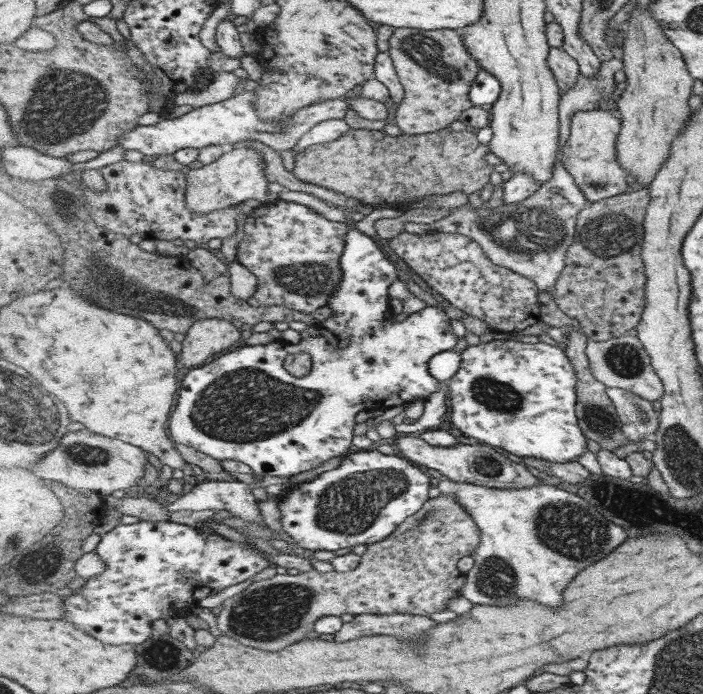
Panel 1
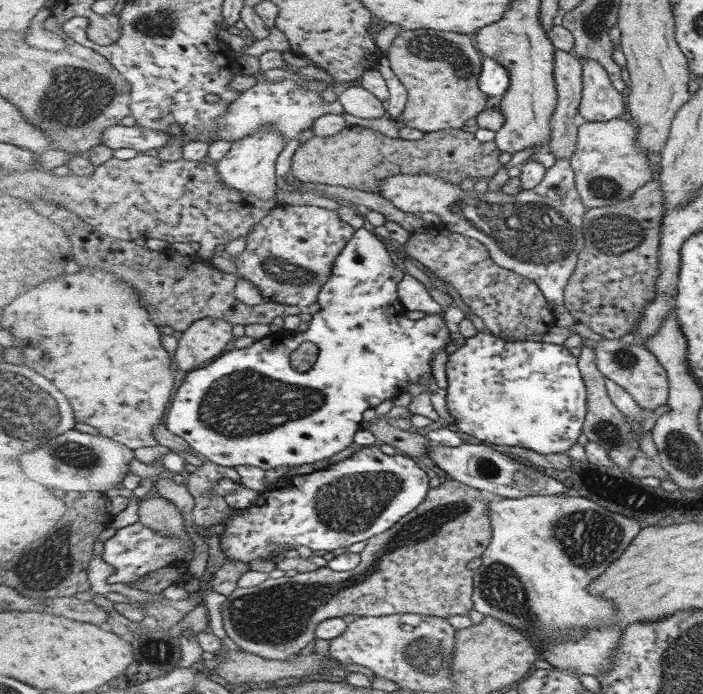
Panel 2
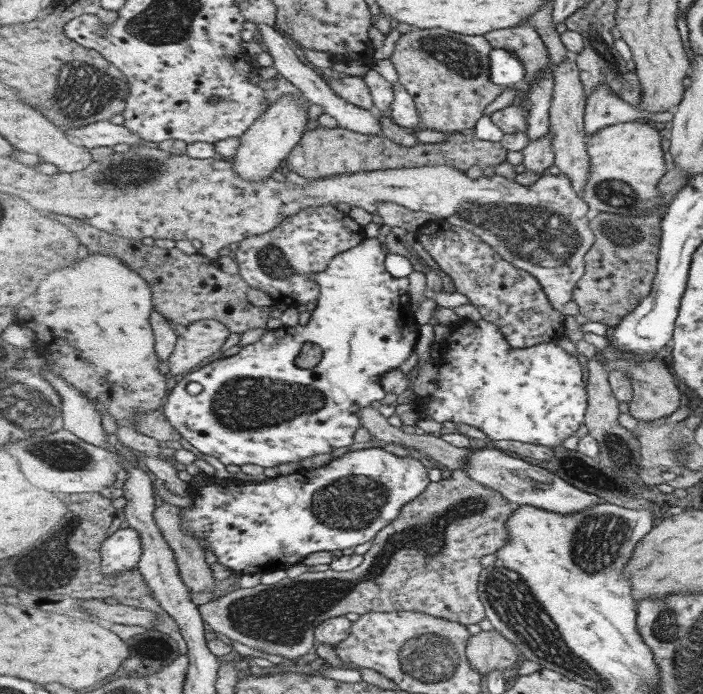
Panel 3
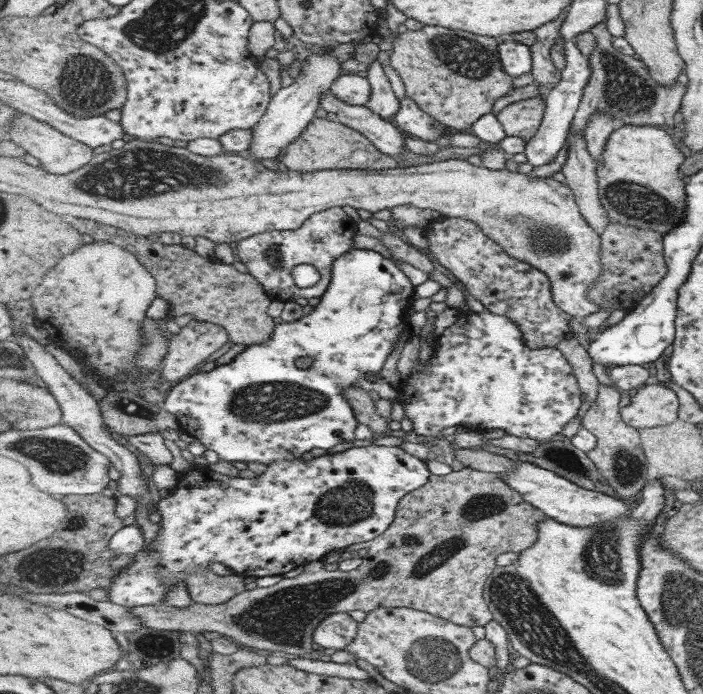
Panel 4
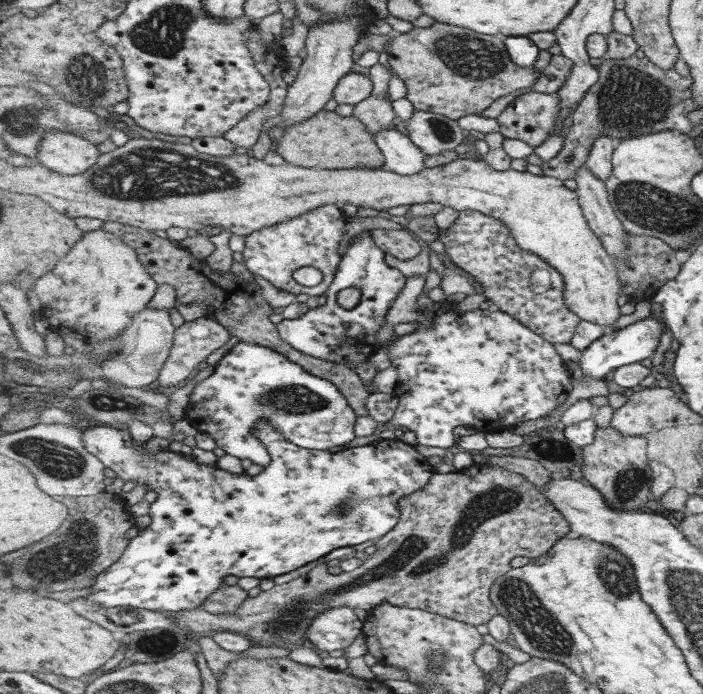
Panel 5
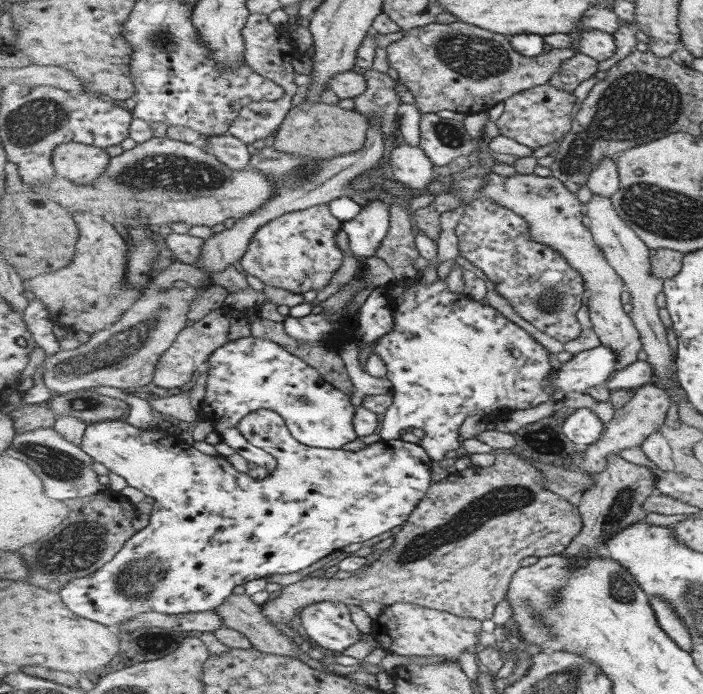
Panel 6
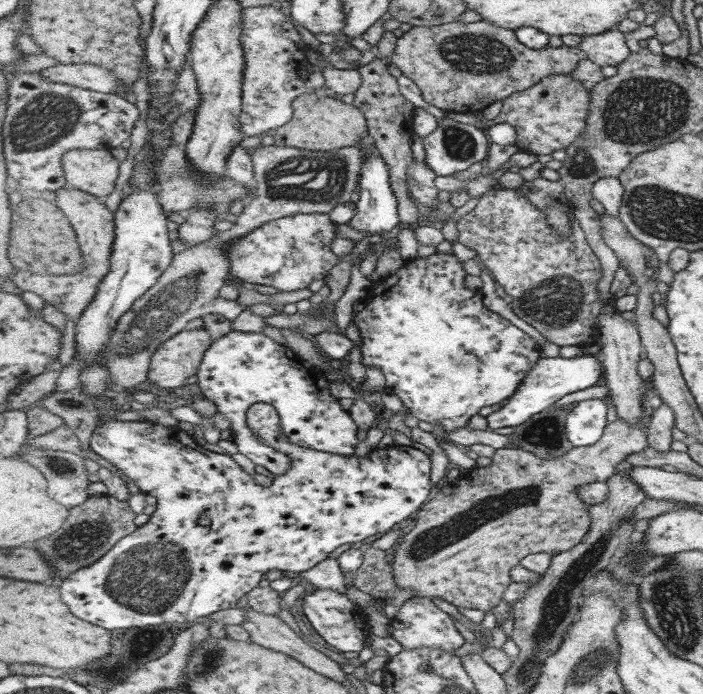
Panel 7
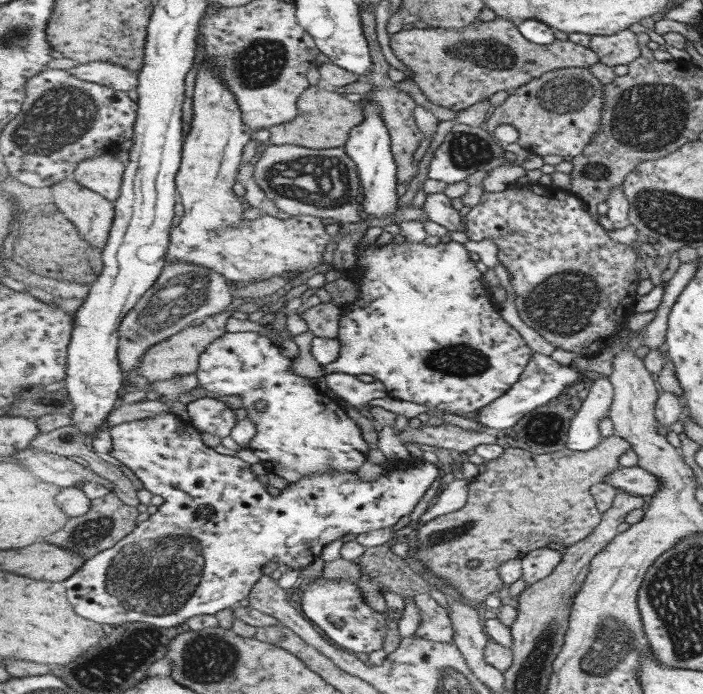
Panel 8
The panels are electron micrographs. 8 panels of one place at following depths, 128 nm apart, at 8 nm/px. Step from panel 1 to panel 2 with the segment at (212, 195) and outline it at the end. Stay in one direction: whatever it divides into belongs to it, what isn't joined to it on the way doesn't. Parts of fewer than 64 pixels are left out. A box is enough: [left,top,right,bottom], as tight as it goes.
[216,130,286,201]

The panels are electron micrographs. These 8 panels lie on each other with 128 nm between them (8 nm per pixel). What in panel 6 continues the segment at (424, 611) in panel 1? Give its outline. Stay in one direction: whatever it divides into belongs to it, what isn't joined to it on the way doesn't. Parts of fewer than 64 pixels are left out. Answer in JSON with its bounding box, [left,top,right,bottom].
[261,452,584,627]

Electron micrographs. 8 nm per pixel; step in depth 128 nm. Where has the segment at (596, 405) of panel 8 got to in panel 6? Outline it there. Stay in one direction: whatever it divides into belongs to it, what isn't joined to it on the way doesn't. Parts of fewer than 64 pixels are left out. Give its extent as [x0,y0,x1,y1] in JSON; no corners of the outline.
[564,408,604,447]

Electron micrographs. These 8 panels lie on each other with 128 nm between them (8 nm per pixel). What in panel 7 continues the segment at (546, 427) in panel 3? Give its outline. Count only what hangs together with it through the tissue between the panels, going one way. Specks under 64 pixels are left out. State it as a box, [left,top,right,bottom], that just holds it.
[352,253,544,470]

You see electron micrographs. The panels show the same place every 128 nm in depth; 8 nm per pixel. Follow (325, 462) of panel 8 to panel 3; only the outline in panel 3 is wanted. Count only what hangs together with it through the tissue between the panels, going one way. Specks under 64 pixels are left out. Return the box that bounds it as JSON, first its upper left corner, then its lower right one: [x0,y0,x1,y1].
[161,238,419,468]

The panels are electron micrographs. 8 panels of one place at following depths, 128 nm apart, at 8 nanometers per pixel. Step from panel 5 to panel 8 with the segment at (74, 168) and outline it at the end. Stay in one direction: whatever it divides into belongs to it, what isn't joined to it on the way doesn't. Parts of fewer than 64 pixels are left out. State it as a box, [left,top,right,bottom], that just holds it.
[72,152,126,203]

